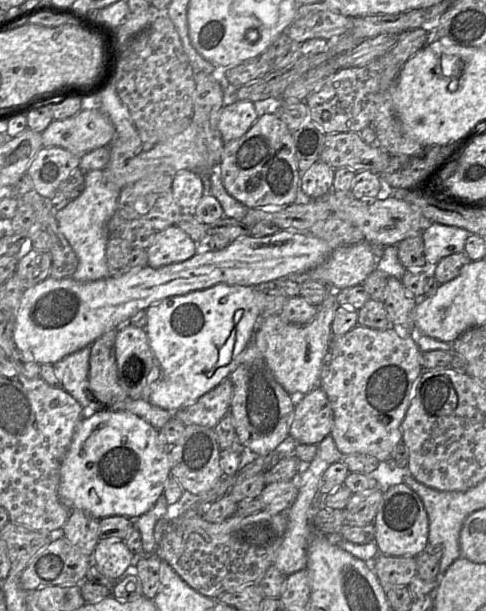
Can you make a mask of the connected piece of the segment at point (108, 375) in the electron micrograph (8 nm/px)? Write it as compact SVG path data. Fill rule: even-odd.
M118 328L111 329L90 346L89 390L94 400L104 408L121 408L129 398L117 377L115 342Z

